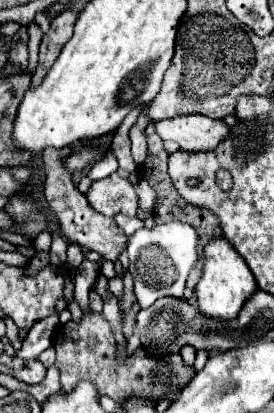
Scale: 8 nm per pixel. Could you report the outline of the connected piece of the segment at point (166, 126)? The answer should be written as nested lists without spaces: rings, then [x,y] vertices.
[[[195,114],[155,122],[155,132],[163,140],[175,140],[183,150],[209,152],[231,134],[231,128],[223,120]]]

